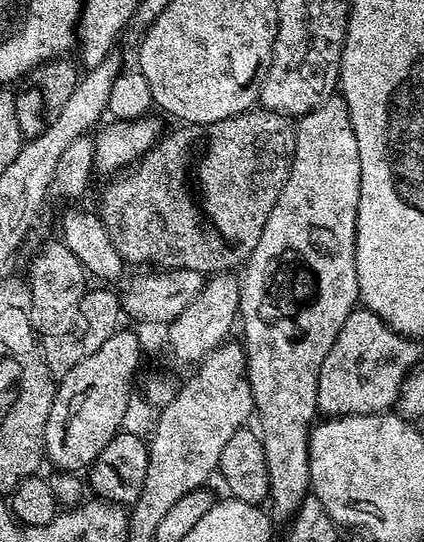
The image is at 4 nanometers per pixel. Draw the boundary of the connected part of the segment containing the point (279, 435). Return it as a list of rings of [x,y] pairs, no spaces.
[[[341,96],[324,100],[312,112],[301,115],[296,122],[296,148],[288,180],[284,184],[284,192],[280,192],[280,200],[276,200],[276,208],[268,215],[268,224],[264,224],[264,232],[260,232],[260,240],[256,240],[256,248],[252,248],[250,257],[244,263],[240,274],[238,288],[238,312],[240,315],[240,330],[242,326],[241,341],[246,352],[246,375],[252,388],[256,422],[258,418],[257,433],[264,444],[264,456],[268,464],[268,513],[271,523],[289,523],[295,512],[302,506],[302,501],[311,493],[310,489],[310,431],[312,423],[318,414],[318,377],[320,364],[324,364],[324,356],[328,356],[328,348],[336,340],[340,328],[344,328],[344,320],[348,320],[350,313],[359,305],[358,277],[356,276],[356,216],[360,204],[360,148],[356,148],[356,132],[352,128],[352,120],[348,112],[348,104]]]

